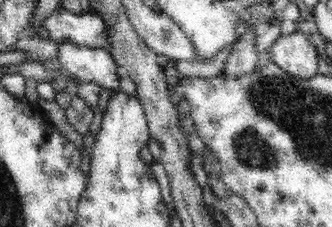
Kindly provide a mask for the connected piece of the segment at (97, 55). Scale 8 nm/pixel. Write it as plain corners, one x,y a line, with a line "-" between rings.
71,42
57,44
58,50
53,61
58,61
71,75
81,82
94,81
101,89
108,89
110,95
123,93
117,74
121,68
107,49
81,47

